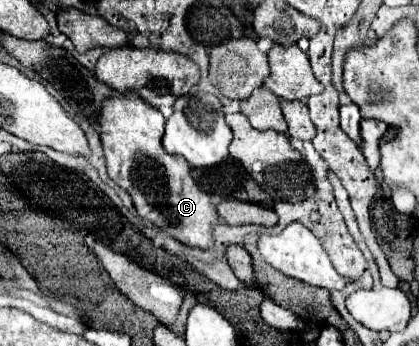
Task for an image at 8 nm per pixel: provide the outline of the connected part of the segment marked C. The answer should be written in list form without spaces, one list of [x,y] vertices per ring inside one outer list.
[[[114,91],[104,103],[98,117],[100,141],[104,147],[108,175],[120,187],[124,187],[140,213],[140,217],[166,229],[174,239],[200,249],[212,249],[212,229],[216,207],[192,179],[190,167],[184,157],[172,157],[162,147],[164,117],[152,105],[146,105],[138,93]]]

